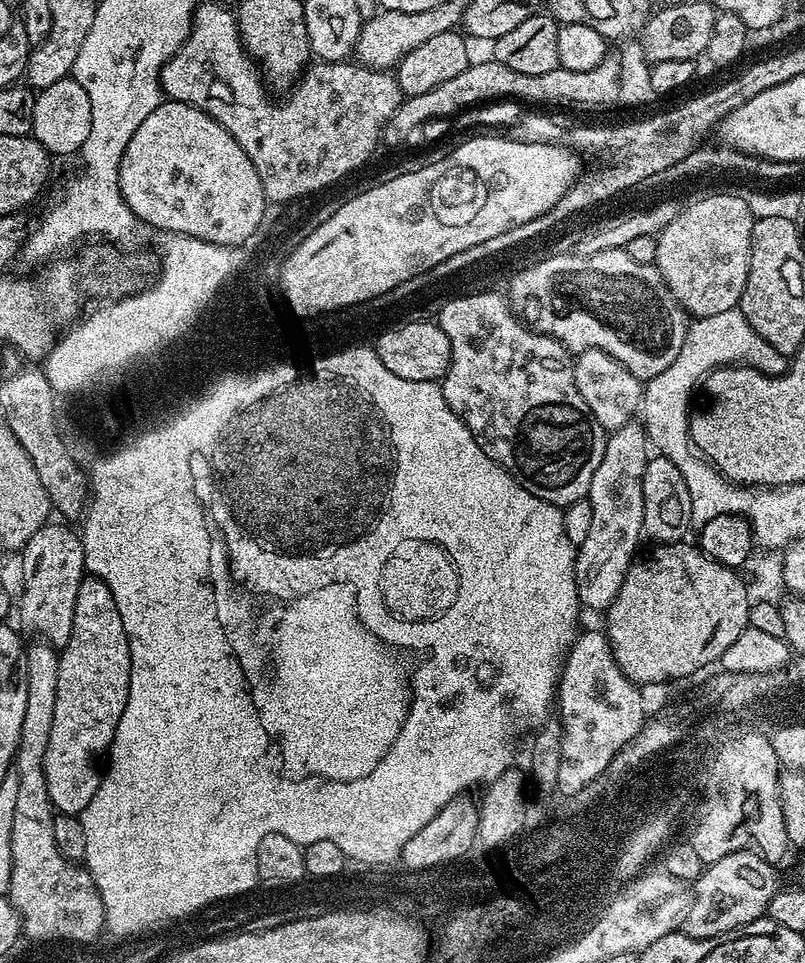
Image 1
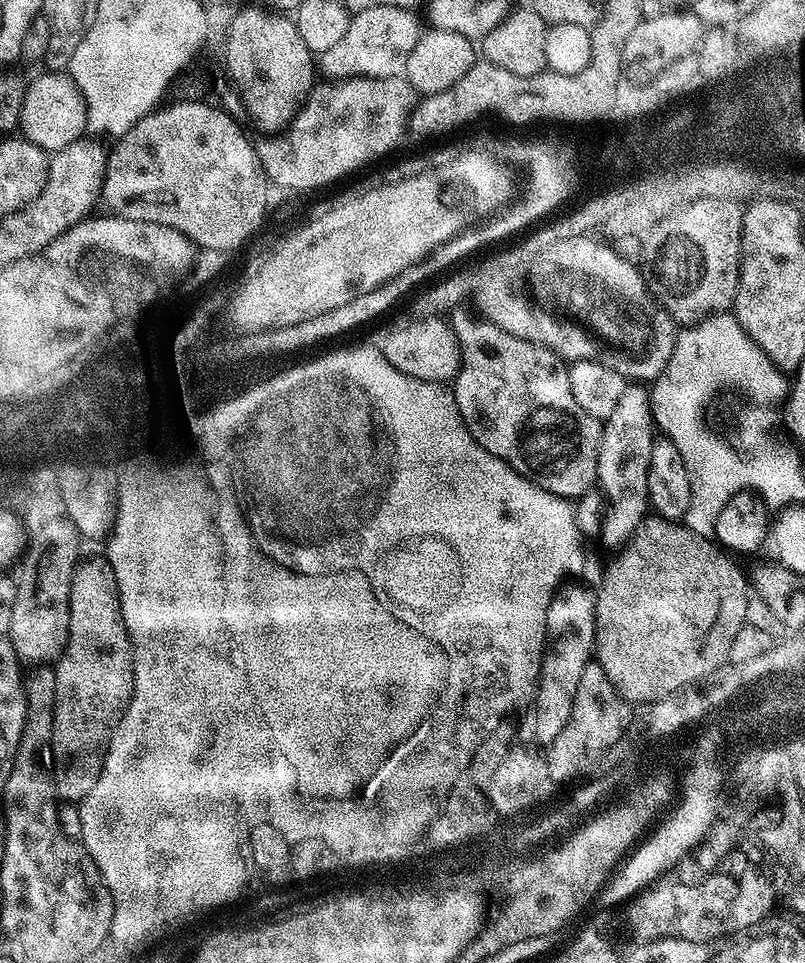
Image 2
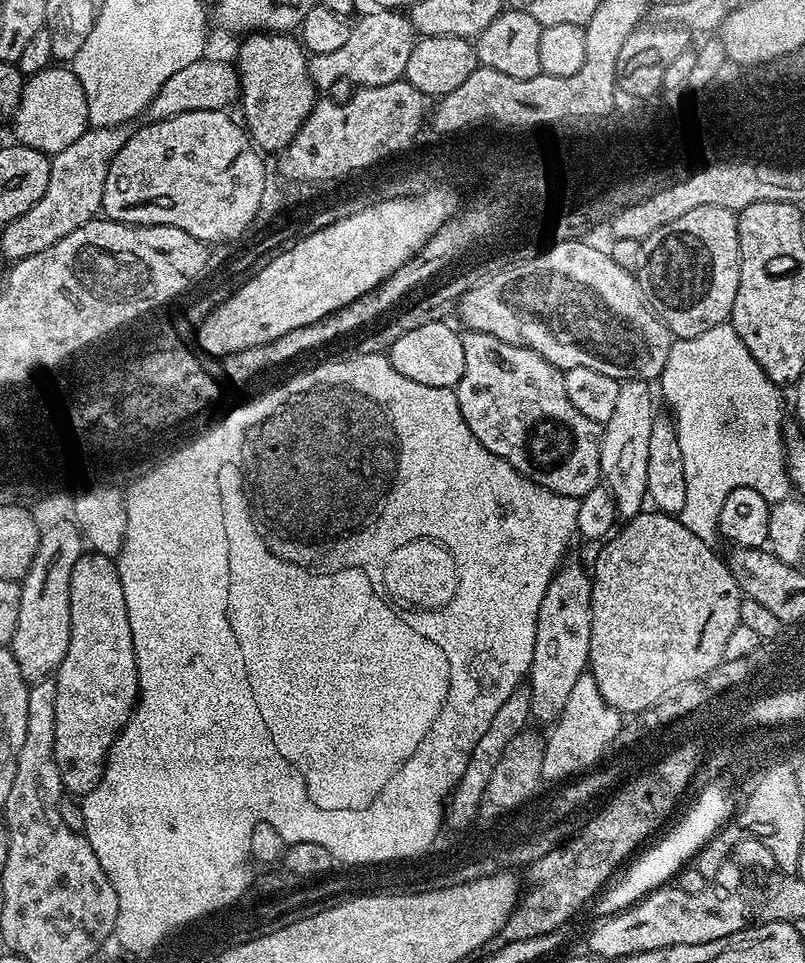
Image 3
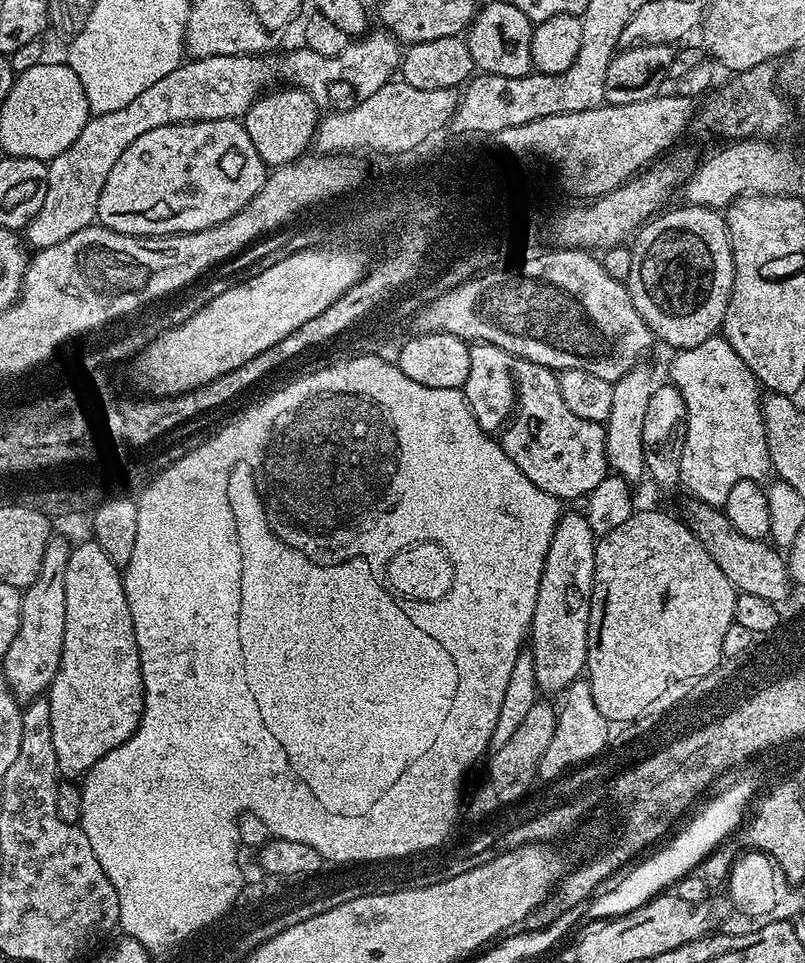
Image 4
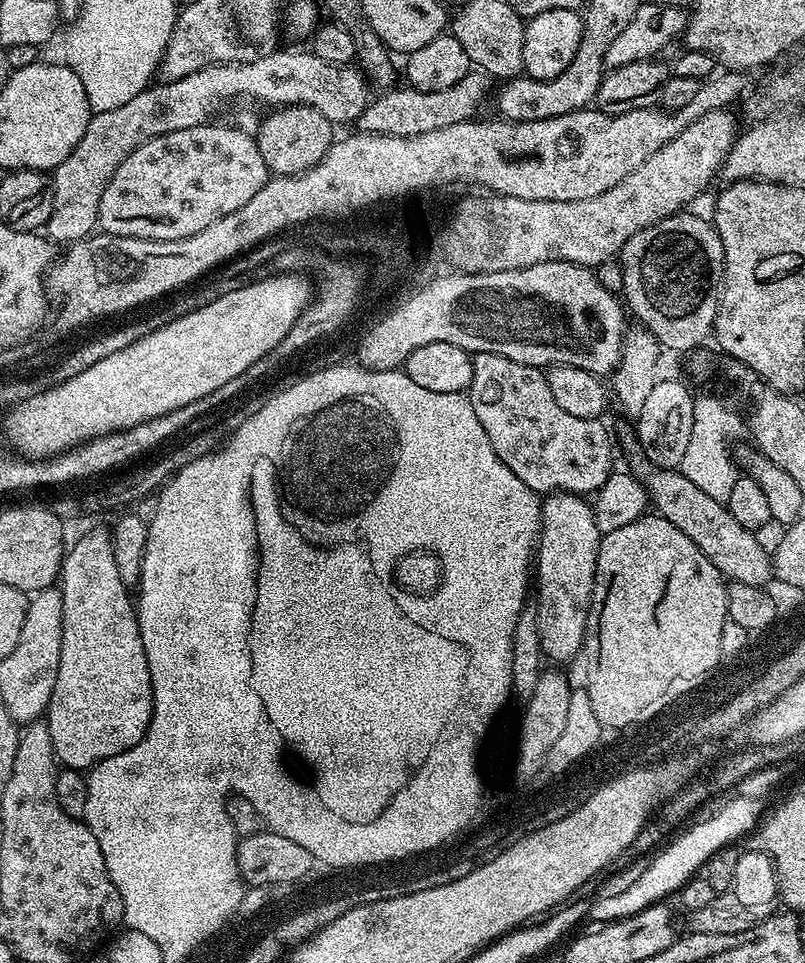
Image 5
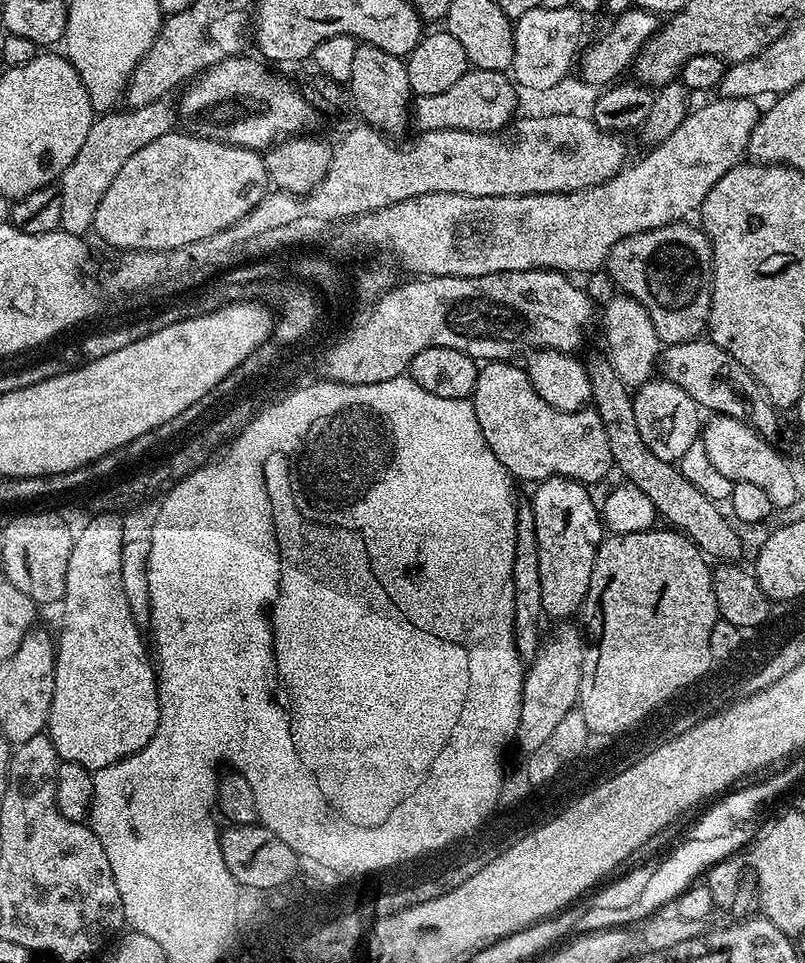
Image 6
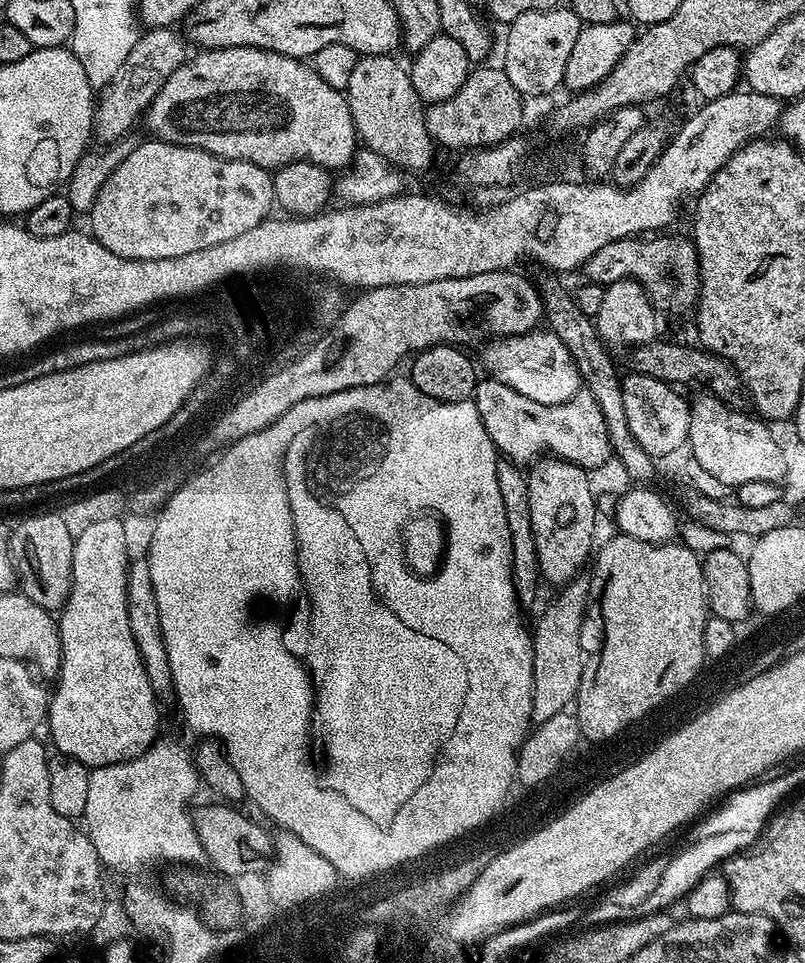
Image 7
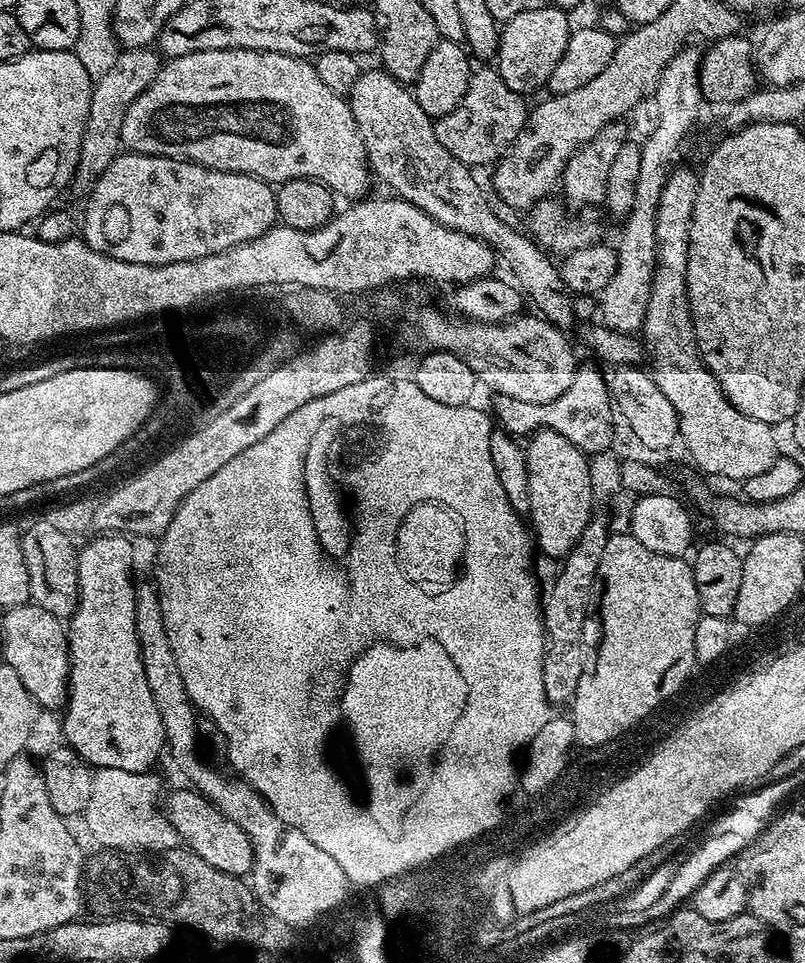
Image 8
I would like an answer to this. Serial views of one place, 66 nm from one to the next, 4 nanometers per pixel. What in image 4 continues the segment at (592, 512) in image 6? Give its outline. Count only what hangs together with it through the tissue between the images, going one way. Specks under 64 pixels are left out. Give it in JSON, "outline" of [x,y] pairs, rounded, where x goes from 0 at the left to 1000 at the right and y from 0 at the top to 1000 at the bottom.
{"outline":[[[702,531],[691,544],[688,559],[683,559],[683,571],[673,592],[673,604],[668,609],[668,625],[663,629],[663,642],[658,653],[658,676],[663,683],[663,704],[668,704],[672,720],[699,721],[716,706],[722,705],[730,687],[730,647],[733,646],[733,621],[738,604],[738,575],[742,556],[735,551],[729,535]]]}

